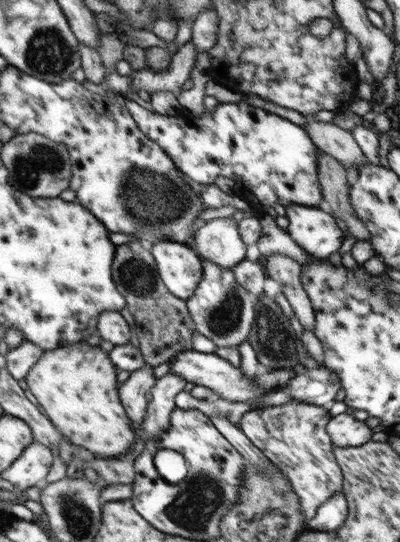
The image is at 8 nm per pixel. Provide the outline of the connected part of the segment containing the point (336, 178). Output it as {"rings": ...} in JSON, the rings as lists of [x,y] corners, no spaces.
{"rings":[[[318,148],[319,182],[330,212],[346,224],[350,239],[367,241],[371,233],[355,214],[350,201],[350,187],[347,184],[345,169],[346,167],[331,155]]]}

